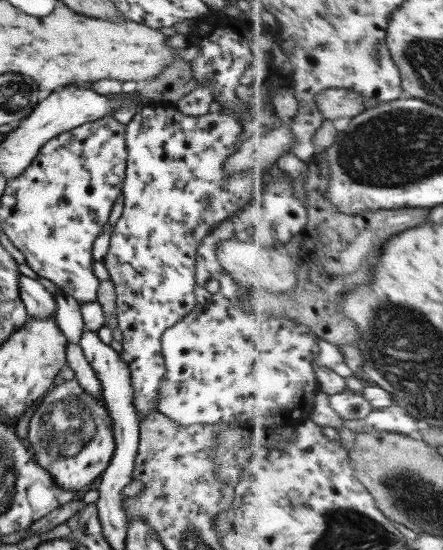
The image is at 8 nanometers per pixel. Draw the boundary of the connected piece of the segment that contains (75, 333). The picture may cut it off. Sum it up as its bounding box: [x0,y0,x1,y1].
[54,291,83,344]

